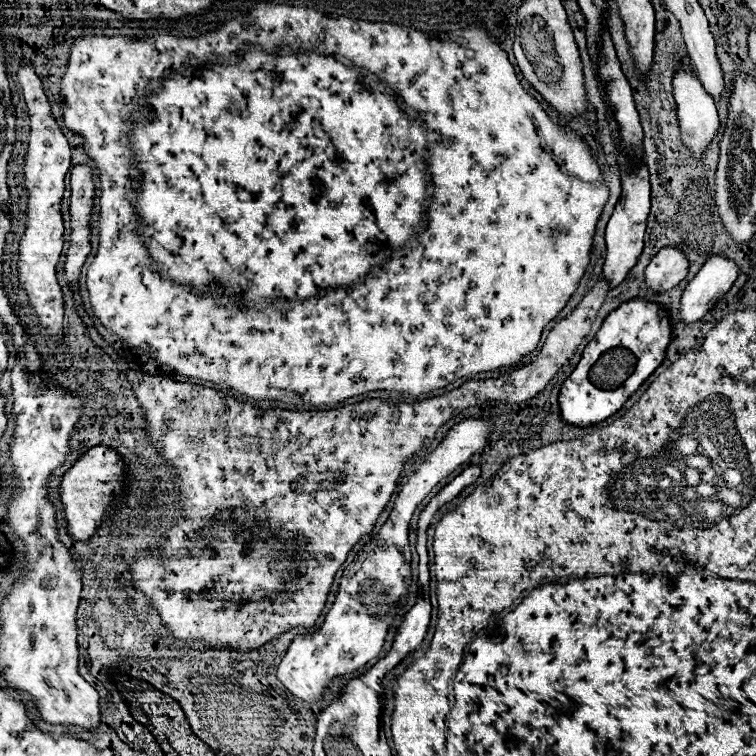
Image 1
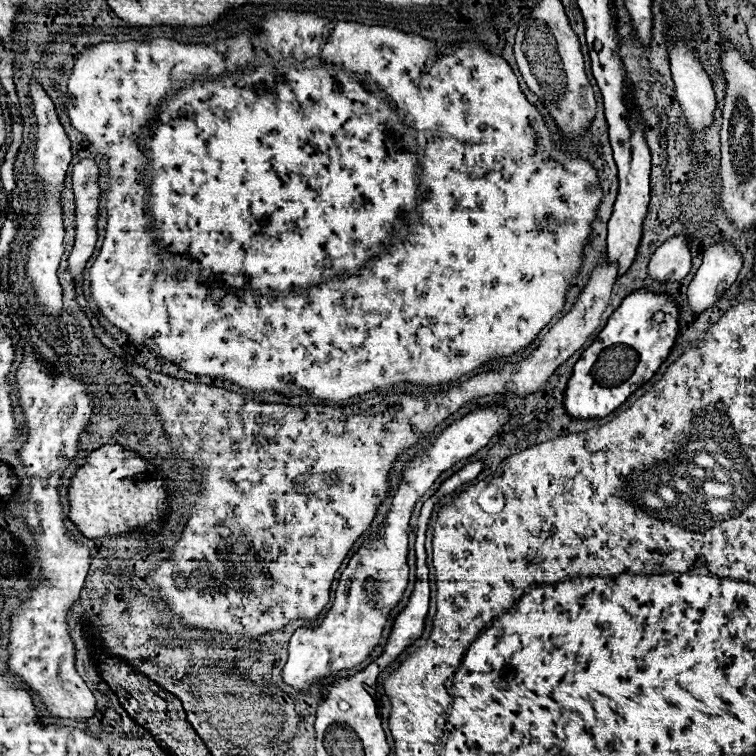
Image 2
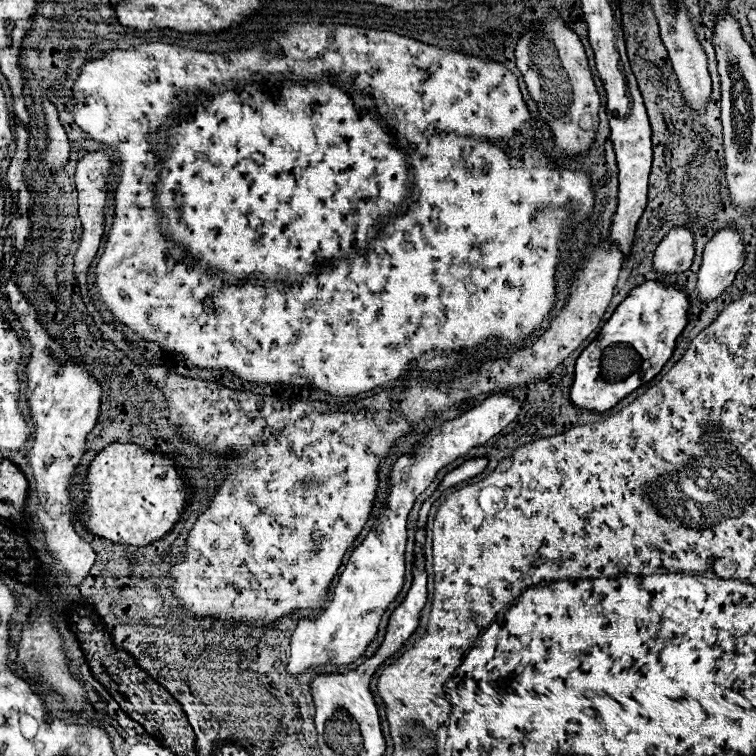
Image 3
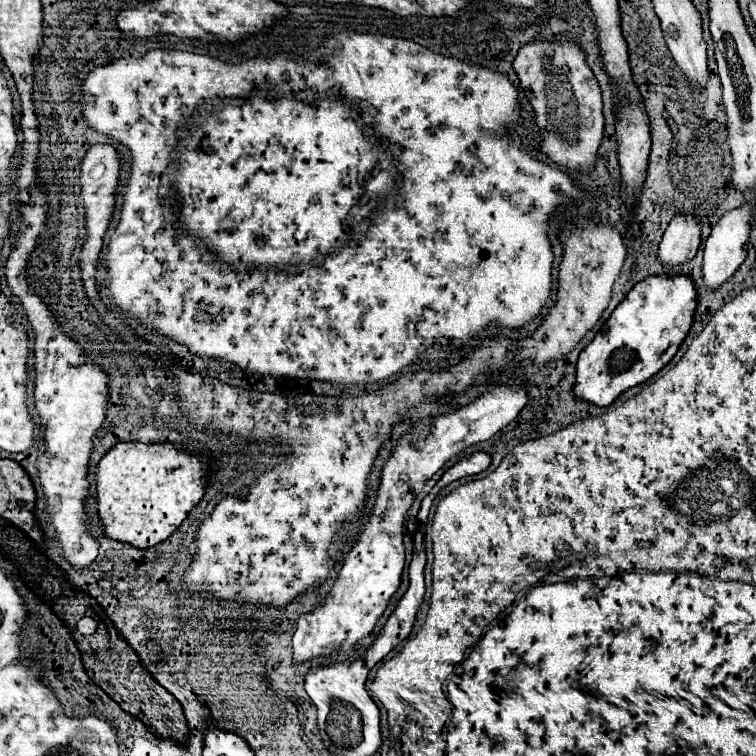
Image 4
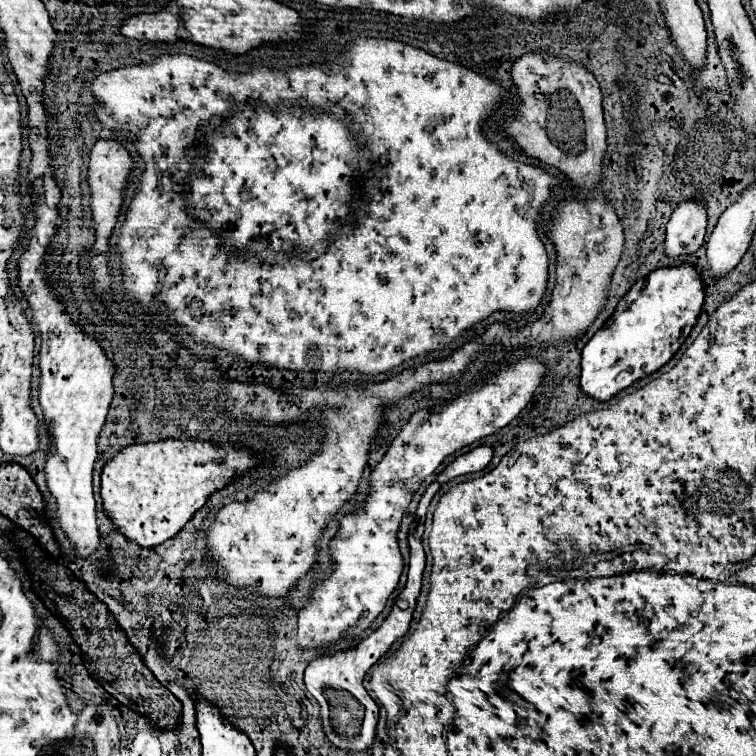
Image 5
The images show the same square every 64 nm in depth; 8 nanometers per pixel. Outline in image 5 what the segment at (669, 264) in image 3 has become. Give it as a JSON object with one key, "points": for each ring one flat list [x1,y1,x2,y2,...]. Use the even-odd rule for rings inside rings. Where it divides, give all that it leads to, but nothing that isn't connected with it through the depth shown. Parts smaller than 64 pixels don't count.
{"points":[[684,200,672,212,666,226,666,254,684,256,696,252,706,236,706,204,698,200]]}

